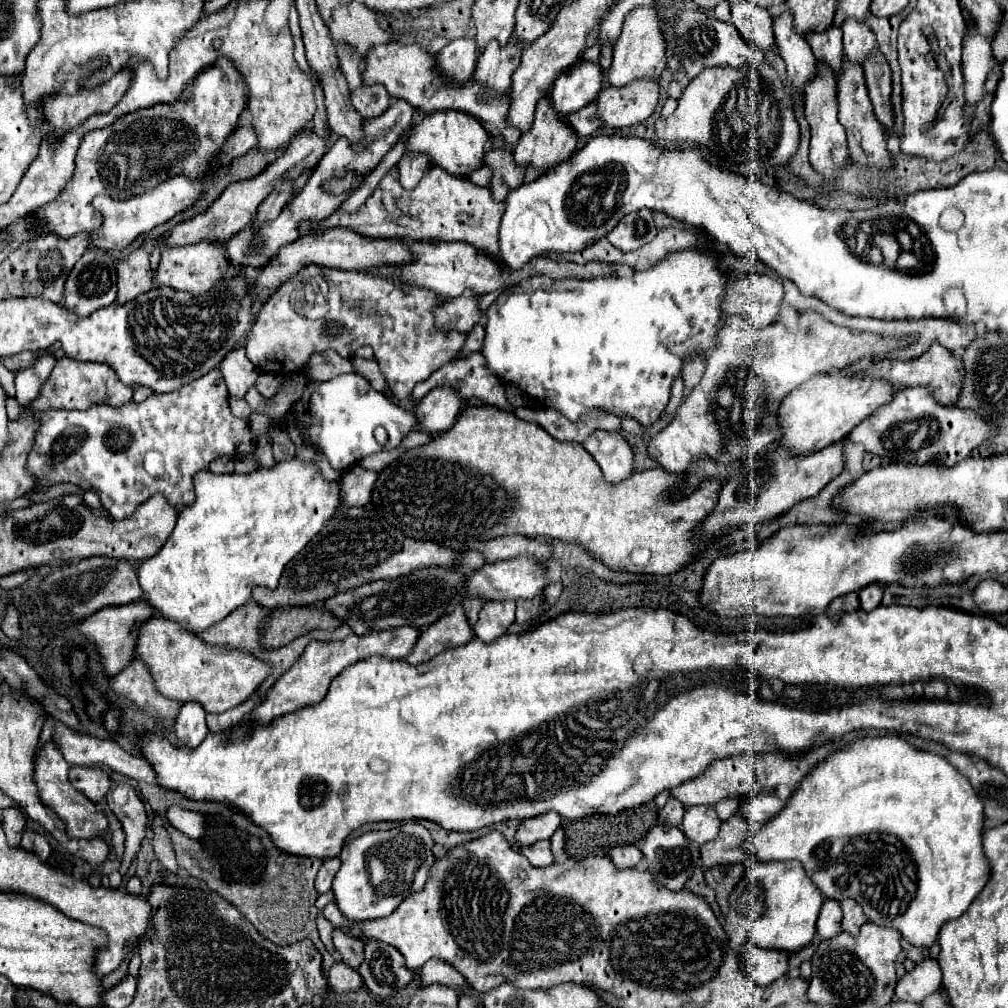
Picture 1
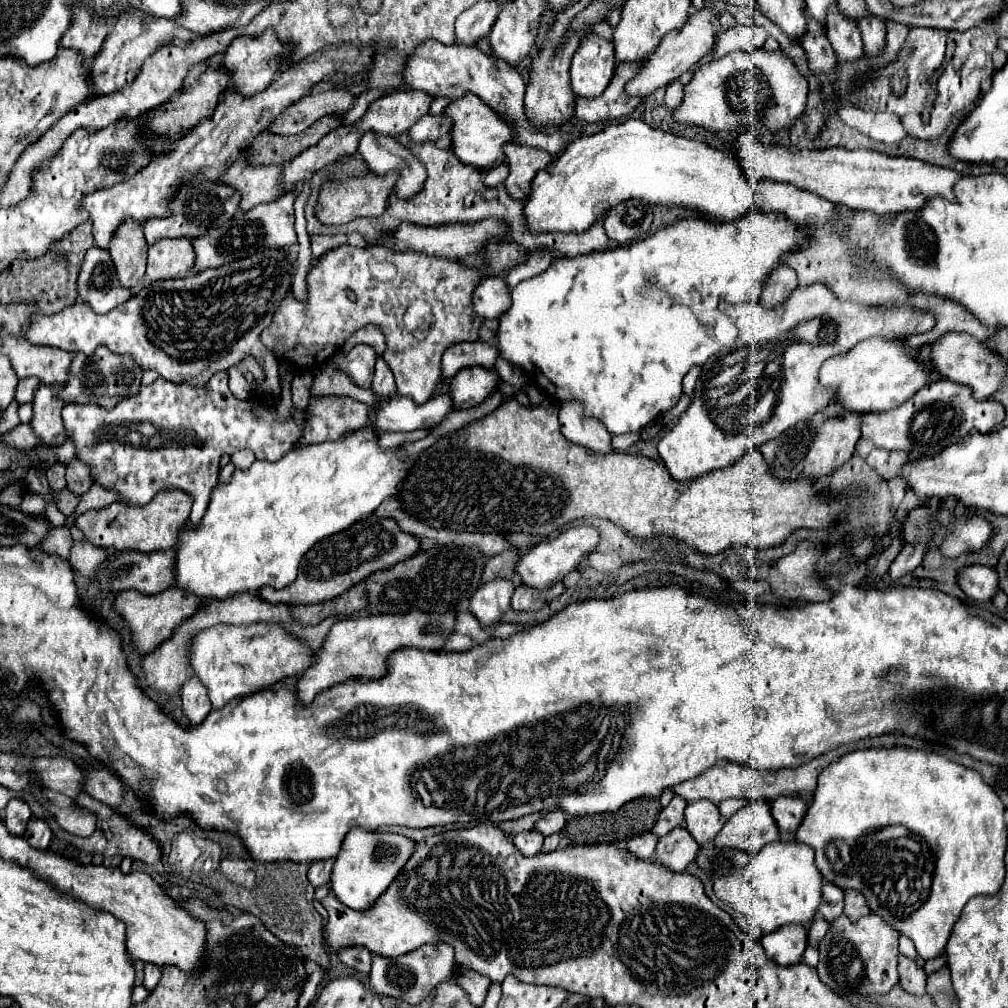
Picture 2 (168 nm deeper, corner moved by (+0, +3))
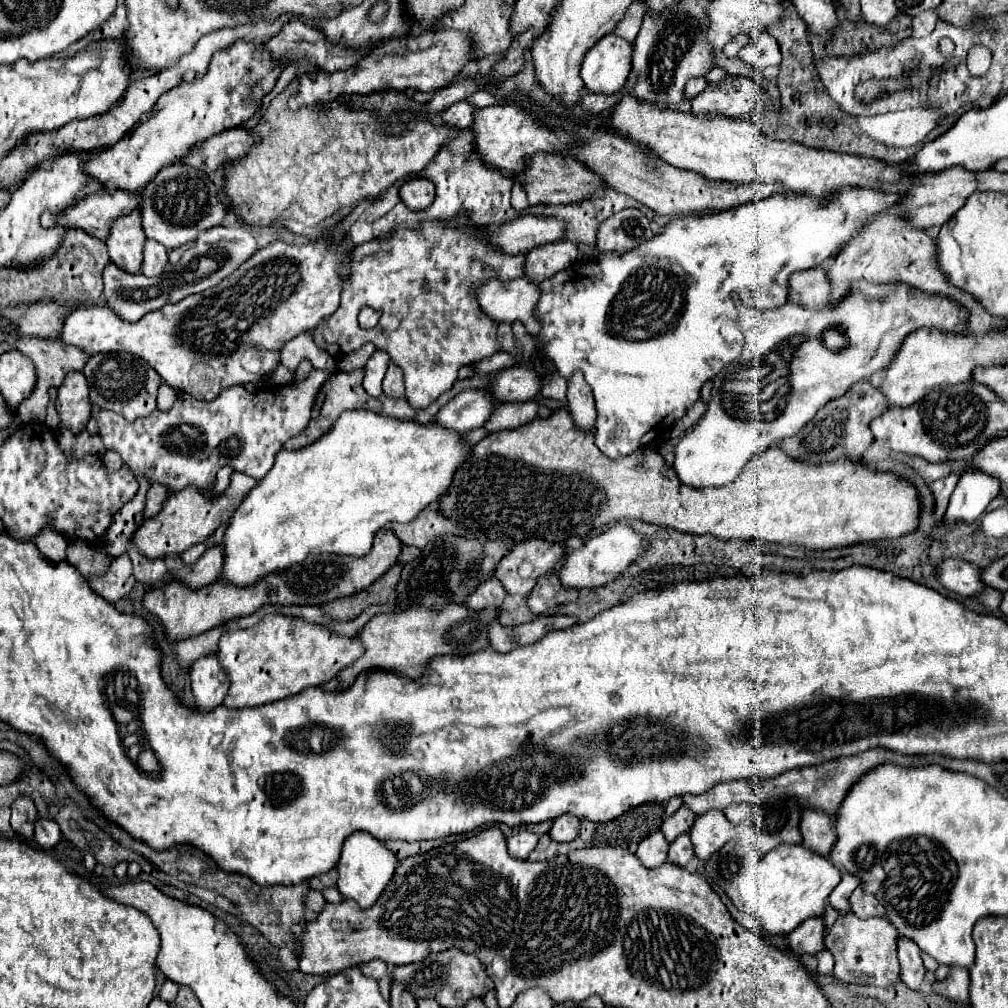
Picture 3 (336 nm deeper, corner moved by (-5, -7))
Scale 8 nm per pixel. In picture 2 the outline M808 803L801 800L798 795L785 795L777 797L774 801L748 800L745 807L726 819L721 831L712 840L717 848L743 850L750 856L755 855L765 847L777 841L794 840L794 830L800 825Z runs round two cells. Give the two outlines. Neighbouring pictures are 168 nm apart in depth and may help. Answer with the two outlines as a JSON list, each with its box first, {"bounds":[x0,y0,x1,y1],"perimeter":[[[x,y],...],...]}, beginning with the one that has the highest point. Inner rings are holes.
[{"bounds":[770,795,808,840],"perimeter":[[[785,795],[770,801],[770,810],[773,820],[780,832],[780,840],[794,840],[794,830],[800,825],[808,803],[798,795]]]},{"bounds":[712,800,780,856],"perimeter":[[[748,800],[745,807],[726,819],[712,844],[717,848],[743,850],[753,856],[765,845],[777,841],[780,832],[771,815],[770,802]]]}]

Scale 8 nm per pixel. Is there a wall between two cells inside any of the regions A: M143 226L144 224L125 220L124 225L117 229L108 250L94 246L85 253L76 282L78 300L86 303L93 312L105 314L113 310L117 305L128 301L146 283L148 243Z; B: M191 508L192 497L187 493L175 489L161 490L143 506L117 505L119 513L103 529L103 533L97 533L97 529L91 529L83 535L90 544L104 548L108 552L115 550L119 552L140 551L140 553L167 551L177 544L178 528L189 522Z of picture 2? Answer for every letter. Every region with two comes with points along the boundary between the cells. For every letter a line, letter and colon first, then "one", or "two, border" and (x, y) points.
A: two, border (108, 250), (119, 283), (133, 292)
B: one

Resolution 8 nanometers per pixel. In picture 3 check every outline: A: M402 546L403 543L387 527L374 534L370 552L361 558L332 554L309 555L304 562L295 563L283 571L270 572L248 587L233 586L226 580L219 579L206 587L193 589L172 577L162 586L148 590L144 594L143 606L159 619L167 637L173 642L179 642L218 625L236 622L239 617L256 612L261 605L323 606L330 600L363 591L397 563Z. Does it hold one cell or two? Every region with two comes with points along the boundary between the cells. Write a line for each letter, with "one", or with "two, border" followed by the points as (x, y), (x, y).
A: one

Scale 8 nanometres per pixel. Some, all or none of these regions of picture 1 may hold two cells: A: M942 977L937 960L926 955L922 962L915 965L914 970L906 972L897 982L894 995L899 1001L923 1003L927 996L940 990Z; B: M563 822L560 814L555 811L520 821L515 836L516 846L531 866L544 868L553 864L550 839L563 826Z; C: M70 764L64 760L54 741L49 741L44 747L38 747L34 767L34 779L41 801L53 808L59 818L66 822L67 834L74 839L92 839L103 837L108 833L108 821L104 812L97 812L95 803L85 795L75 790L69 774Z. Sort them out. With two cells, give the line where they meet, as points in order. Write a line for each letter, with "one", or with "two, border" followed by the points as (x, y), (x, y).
A: one
B: two, border (549, 839), (539, 839), (534, 843), (519, 848)
C: one

